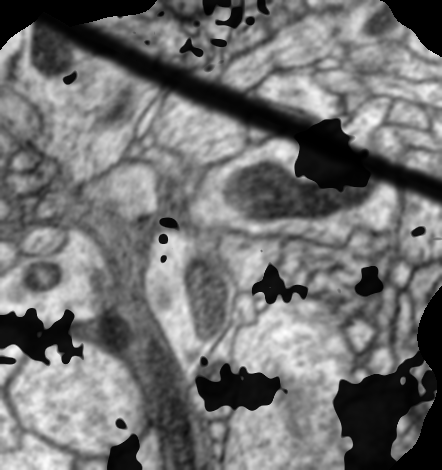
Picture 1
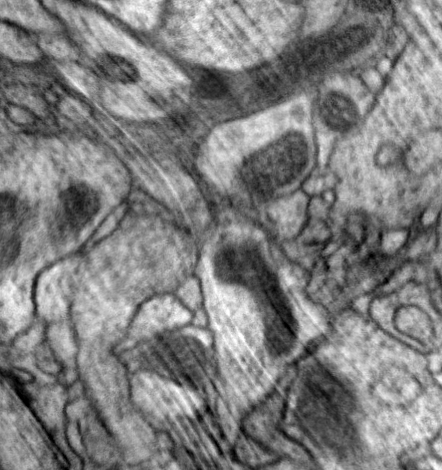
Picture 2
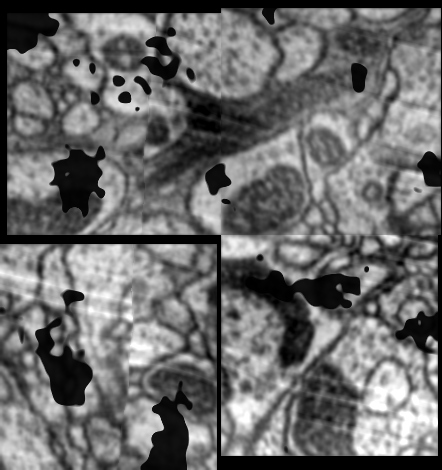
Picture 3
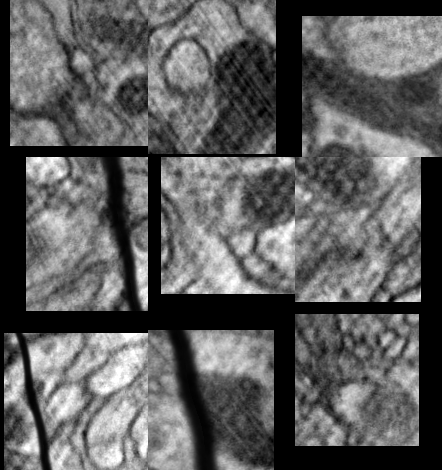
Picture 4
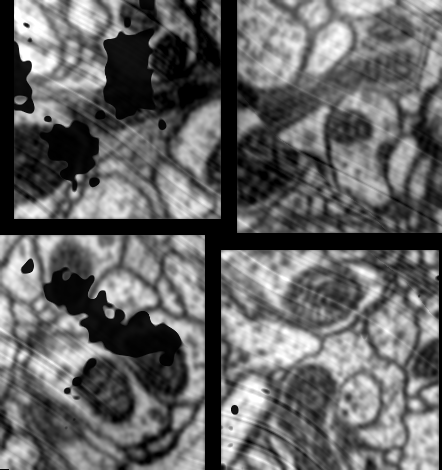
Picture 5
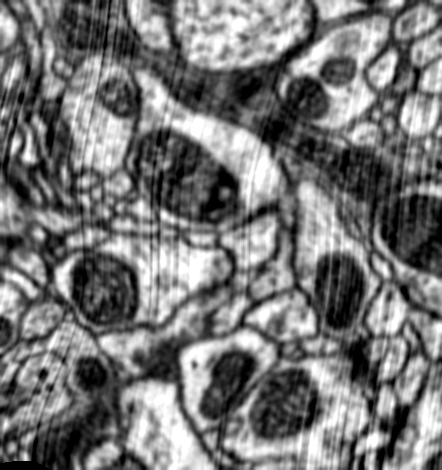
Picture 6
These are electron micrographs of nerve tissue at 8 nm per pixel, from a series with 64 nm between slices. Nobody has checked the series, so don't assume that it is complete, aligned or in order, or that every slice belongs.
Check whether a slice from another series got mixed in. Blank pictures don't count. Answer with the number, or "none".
none

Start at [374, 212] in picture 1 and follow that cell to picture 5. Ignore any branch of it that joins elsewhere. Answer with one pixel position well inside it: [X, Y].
[262, 345]

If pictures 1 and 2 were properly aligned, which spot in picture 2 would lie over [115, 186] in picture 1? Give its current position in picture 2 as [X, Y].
[138, 164]

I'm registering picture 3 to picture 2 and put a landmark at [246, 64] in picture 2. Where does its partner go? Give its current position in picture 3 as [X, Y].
[236, 95]

